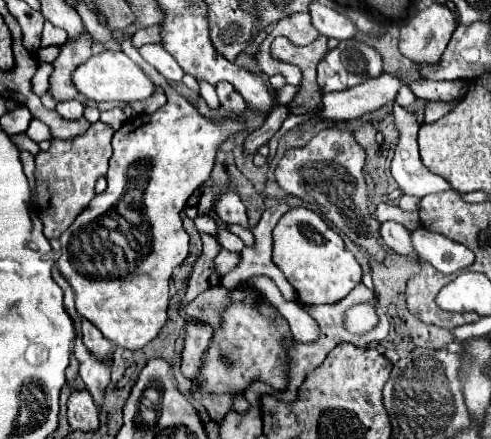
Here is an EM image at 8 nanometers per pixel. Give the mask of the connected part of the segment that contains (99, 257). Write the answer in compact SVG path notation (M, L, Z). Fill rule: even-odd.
M131 39L121 42L122 51L152 80L162 87L167 95L167 105L151 115L135 115L127 119L121 129L113 133L113 155L109 159L107 171L107 189L105 193L91 199L75 223L59 237L61 257L59 269L69 279L75 289L75 309L81 317L91 321L105 339L123 349L141 349L151 339L157 337L161 327L167 323L169 315L169 279L173 265L183 263L189 253L189 235L181 223L181 211L187 205L187 199L195 189L199 189L211 175L217 151L221 145L235 135L241 135L247 129L247 123L241 115L223 115L219 119L209 119L199 113L185 97L181 97L167 80L142 58L132 45ZM111 235L123 235L123 243L115 243Z

